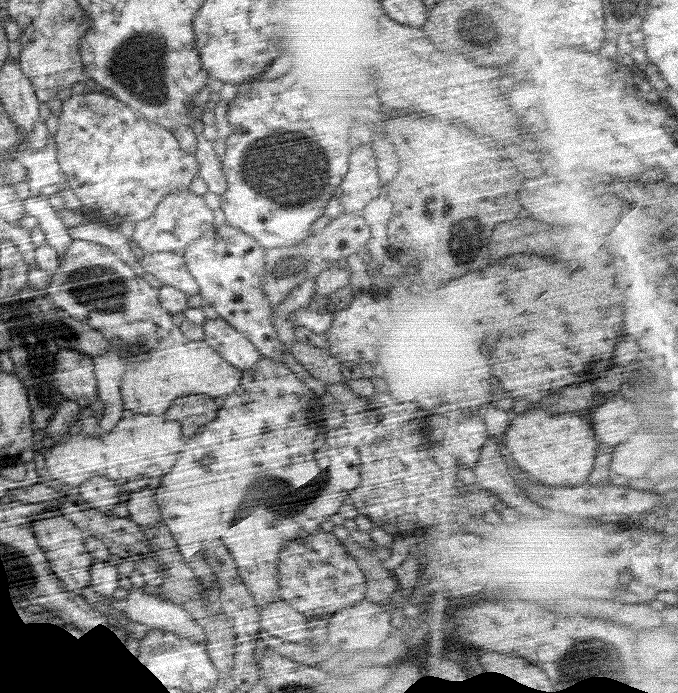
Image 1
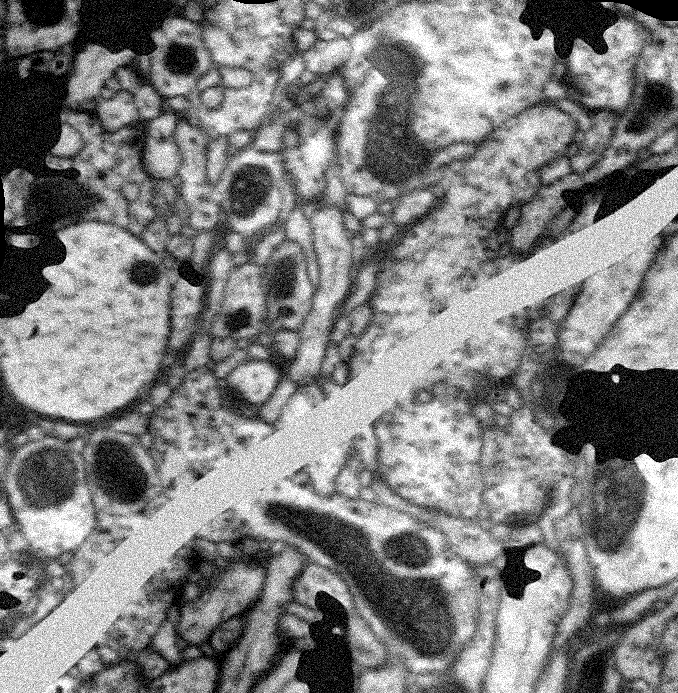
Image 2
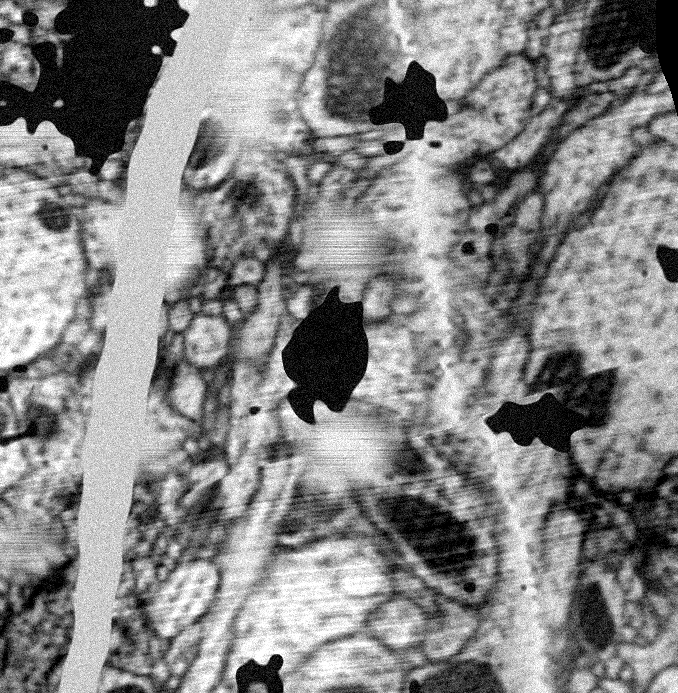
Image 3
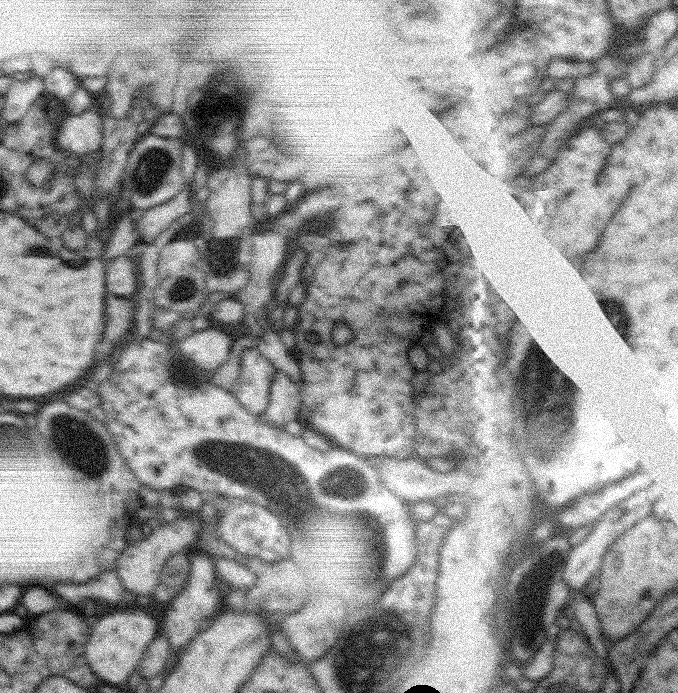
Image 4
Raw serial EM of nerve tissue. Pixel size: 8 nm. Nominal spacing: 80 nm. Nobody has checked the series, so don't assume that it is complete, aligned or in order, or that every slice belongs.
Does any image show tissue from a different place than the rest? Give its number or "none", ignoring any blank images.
1

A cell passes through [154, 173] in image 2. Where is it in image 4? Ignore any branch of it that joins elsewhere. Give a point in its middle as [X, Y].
[79, 136]

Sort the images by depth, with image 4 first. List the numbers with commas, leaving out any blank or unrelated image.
4, 2, 3

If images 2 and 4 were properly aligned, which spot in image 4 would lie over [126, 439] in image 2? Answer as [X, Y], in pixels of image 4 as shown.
[84, 415]

